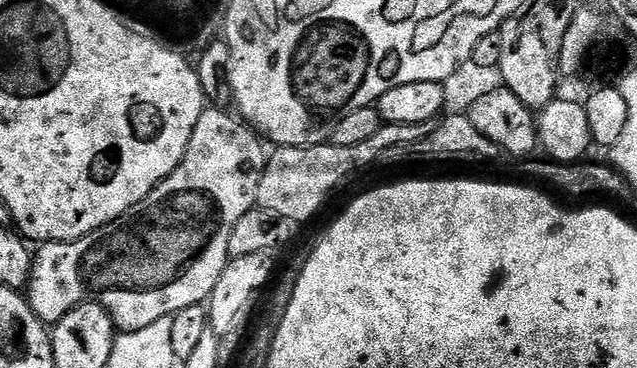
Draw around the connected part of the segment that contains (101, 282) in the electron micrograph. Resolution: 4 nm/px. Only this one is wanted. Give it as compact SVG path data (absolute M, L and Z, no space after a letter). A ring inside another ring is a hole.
M222 107L202 110L200 123L196 123L188 151L176 171L123 217L87 237L75 241L48 241L37 246L28 300L32 311L47 327L57 325L68 311L83 304L89 293L98 293L97 304L110 312L115 330L124 333L140 331L140 327L149 327L156 319L173 317L184 311L184 307L209 302L210 292L216 287L227 261L231 260L228 238L232 235L232 227L258 205L258 188L268 160L263 138L233 112L226 112L230 111Z

